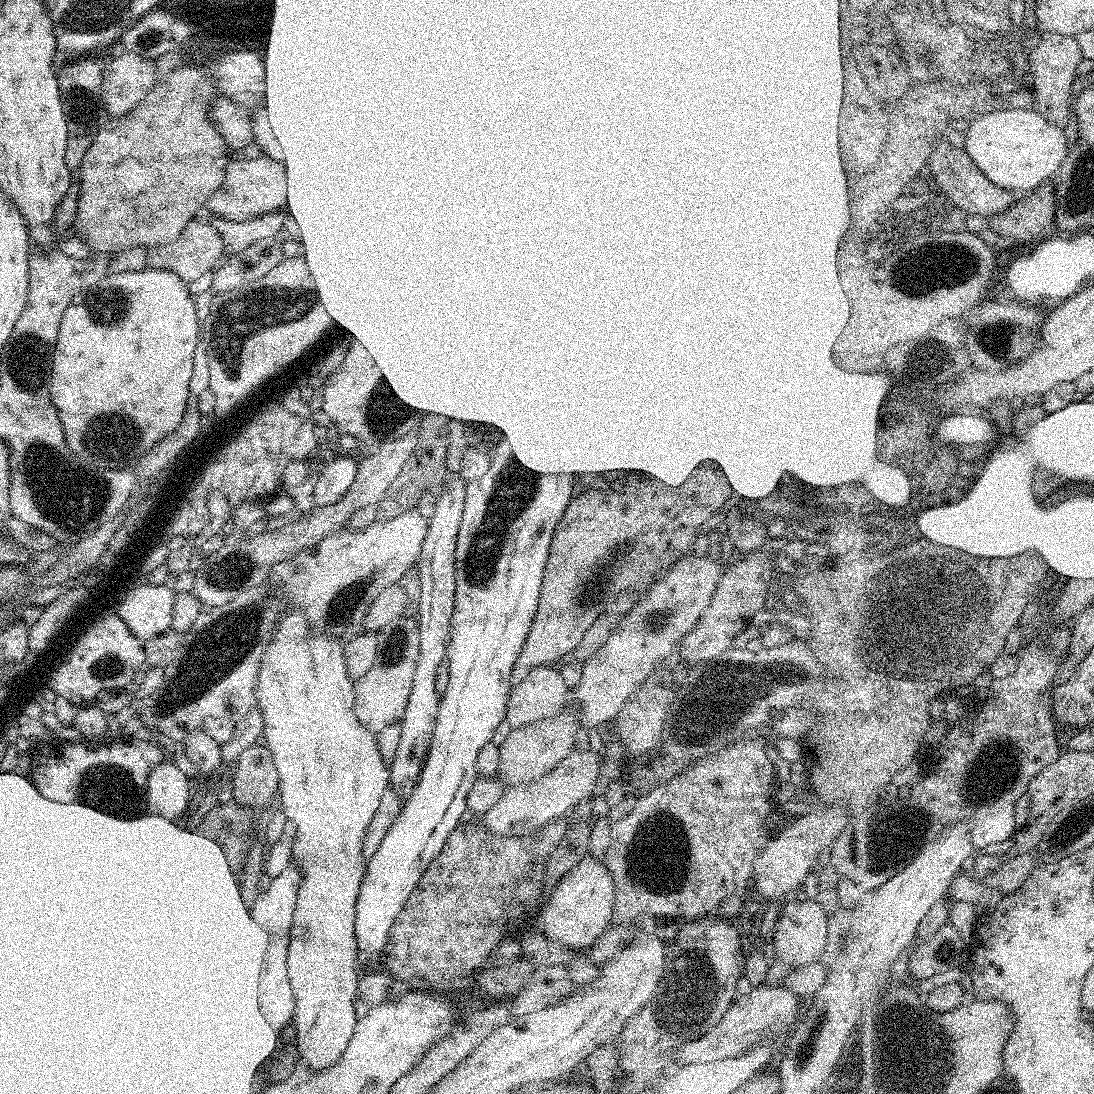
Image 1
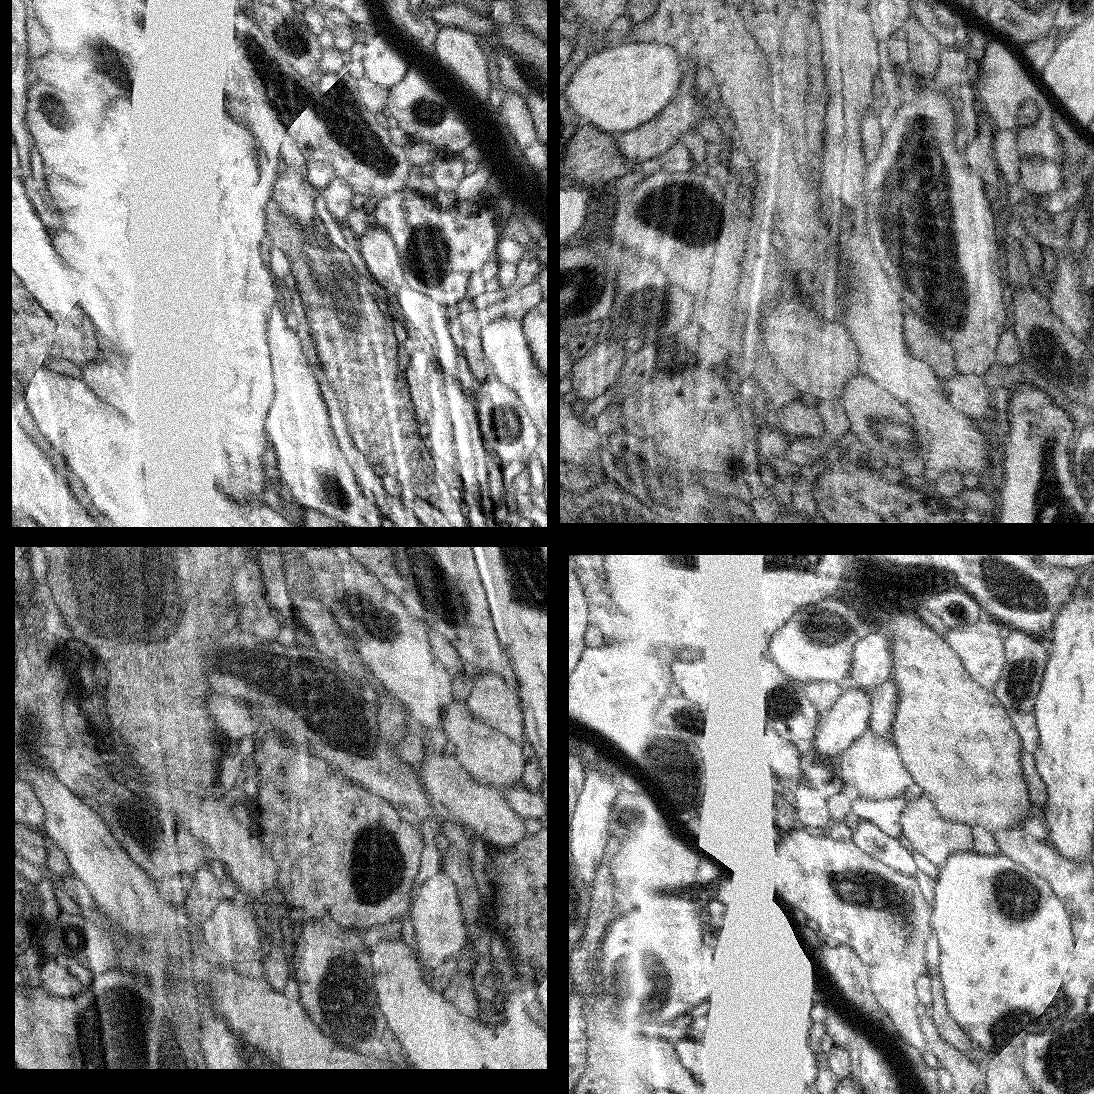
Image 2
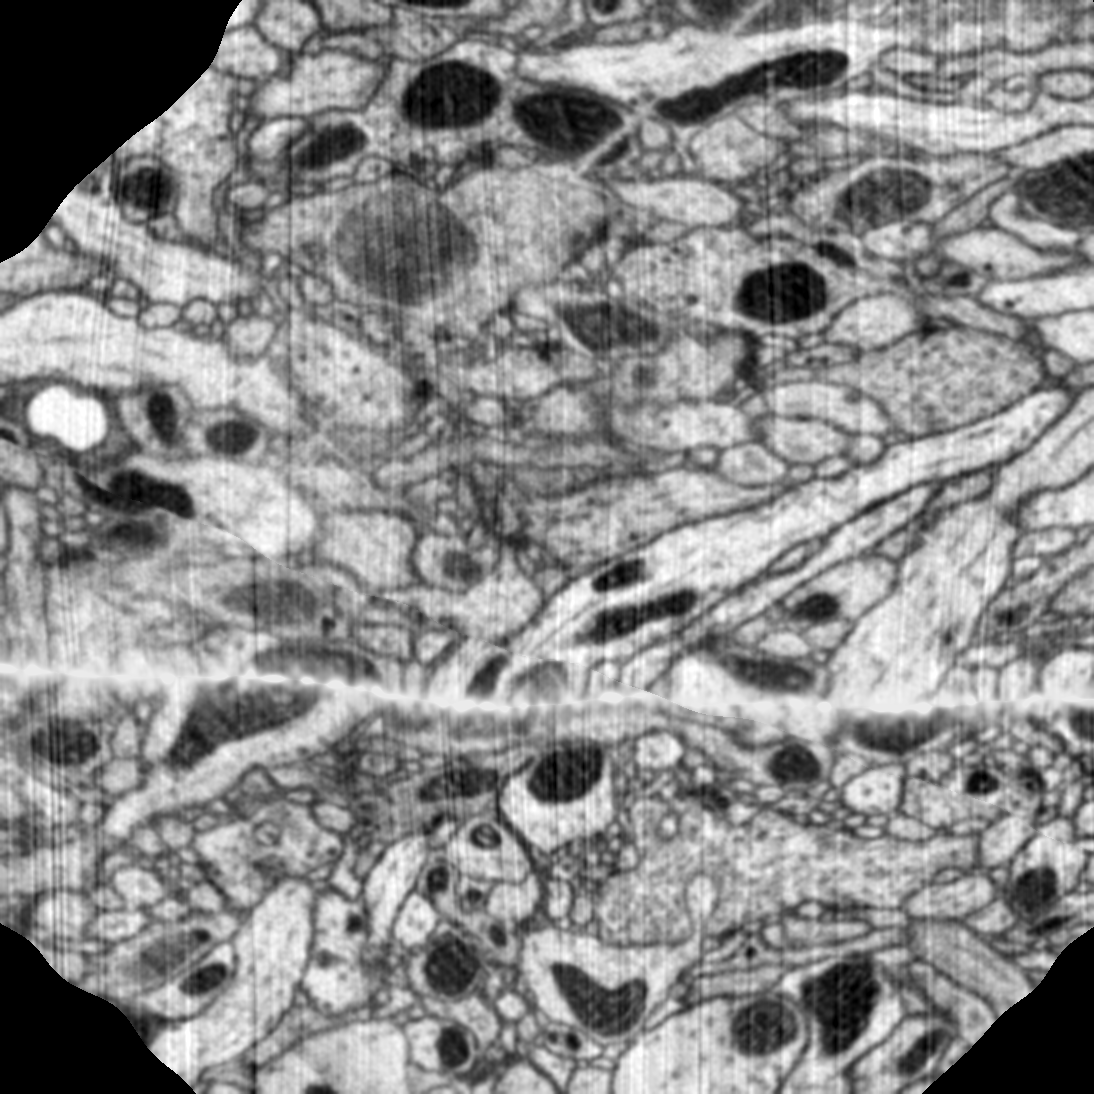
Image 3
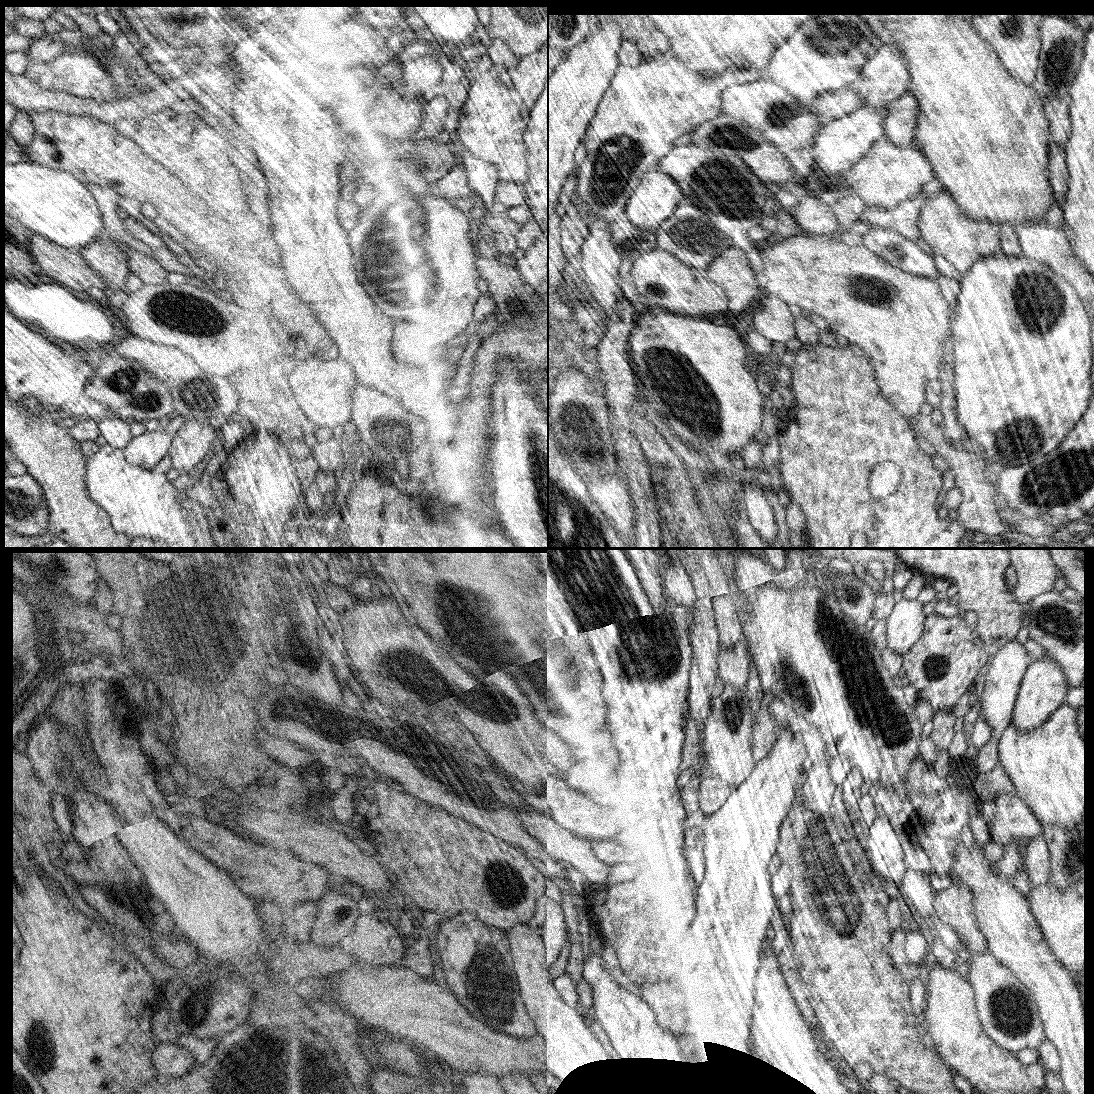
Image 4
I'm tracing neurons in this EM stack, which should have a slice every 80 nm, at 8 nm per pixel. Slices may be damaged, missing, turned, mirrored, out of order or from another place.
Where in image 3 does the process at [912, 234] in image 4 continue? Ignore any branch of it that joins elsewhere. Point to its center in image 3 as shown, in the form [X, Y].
[561, 1071]

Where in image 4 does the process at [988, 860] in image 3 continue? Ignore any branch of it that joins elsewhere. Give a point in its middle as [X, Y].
[1002, 679]

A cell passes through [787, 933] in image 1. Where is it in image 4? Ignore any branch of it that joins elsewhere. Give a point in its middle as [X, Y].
[377, 942]

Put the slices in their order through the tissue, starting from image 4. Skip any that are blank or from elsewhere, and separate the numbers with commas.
4, 2, 1, 3

